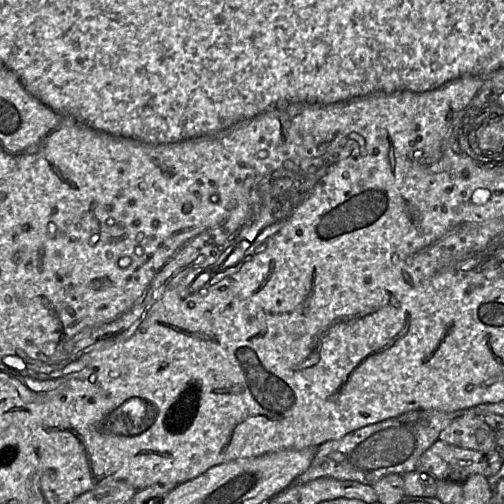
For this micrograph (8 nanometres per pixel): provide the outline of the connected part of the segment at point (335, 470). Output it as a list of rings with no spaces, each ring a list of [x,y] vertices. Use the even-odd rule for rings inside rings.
[[[415,410],[349,432],[340,439],[320,444],[309,468],[292,484],[304,484],[322,477],[374,485],[390,474],[415,471],[420,457],[438,440],[440,432],[465,411]]]

